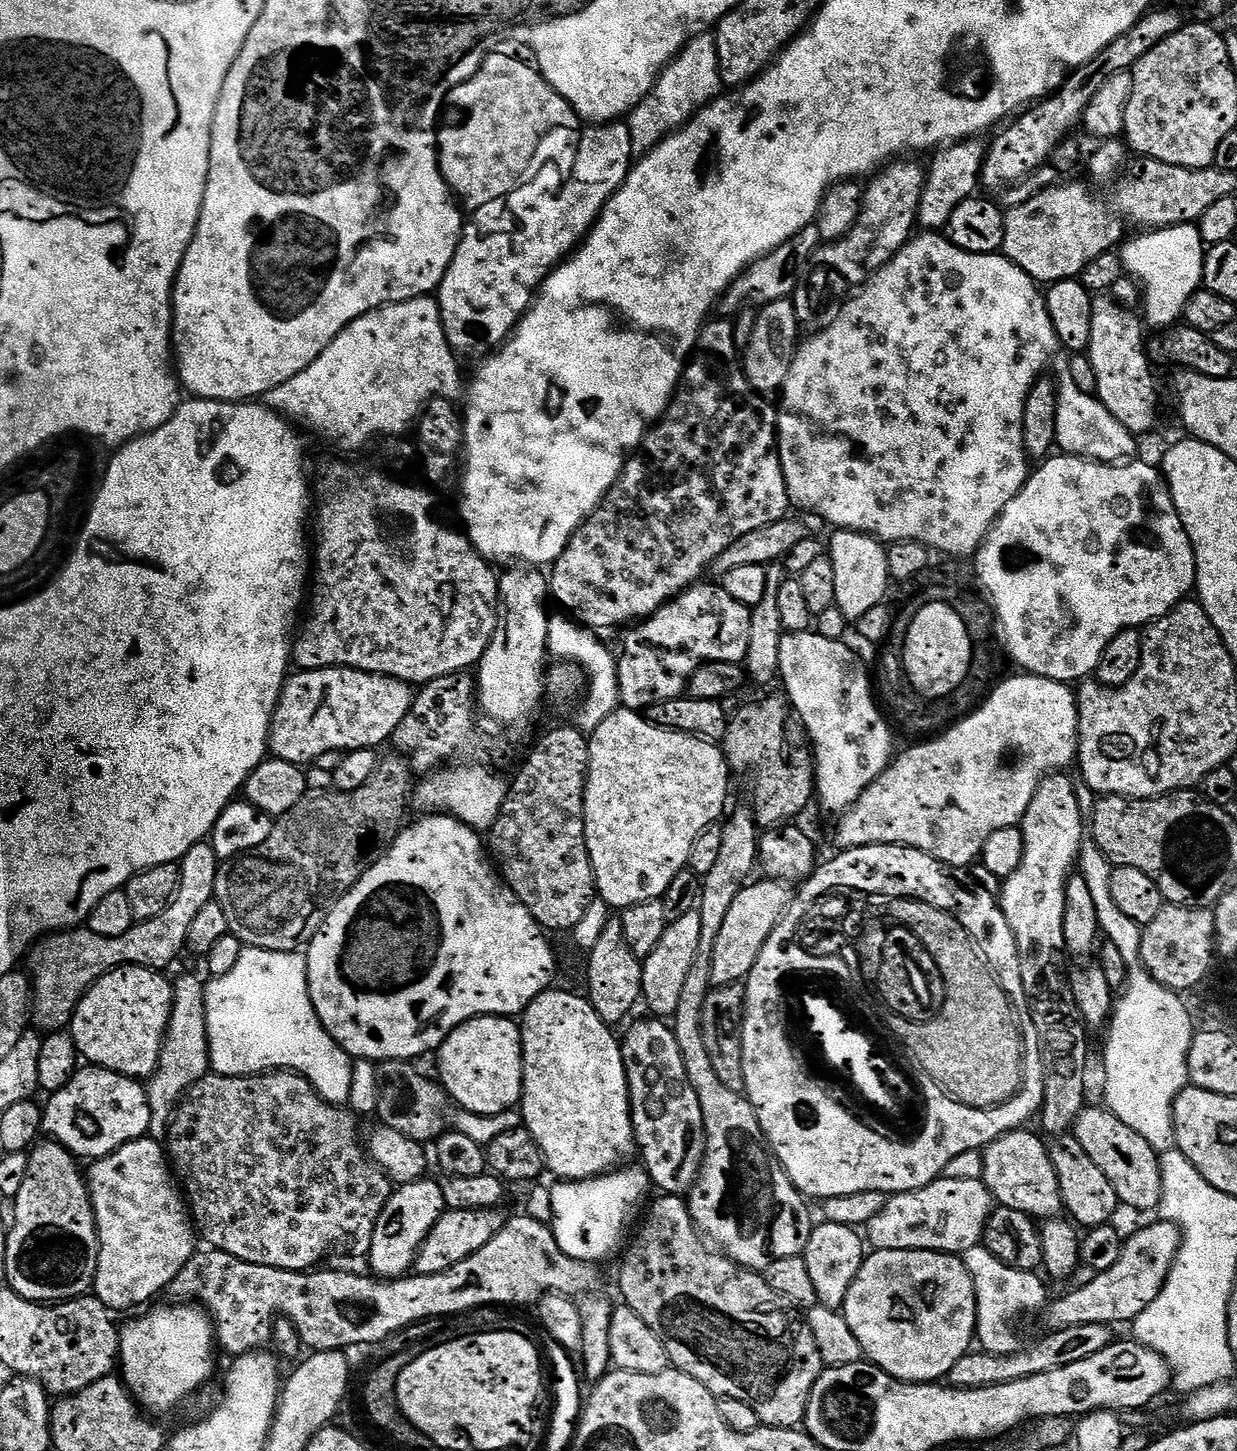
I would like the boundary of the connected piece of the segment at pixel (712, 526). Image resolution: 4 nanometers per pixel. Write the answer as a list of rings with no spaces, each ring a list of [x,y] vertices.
[[[712,318],[705,323],[704,327],[700,330],[700,337],[698,339],[698,347],[695,349],[694,354],[696,357],[692,360],[692,365],[685,367],[683,369],[682,375],[679,378],[679,383],[675,386],[675,391],[671,394],[671,399],[668,401],[667,408],[665,409],[662,416],[660,416],[658,422],[653,423],[651,427],[643,434],[642,447],[644,446],[644,457],[633,455],[631,459],[623,466],[623,471],[620,472],[619,476],[616,479],[616,485],[605,493],[603,500],[599,504],[599,507],[593,509],[591,513],[587,516],[587,519],[584,520],[578,528],[576,528],[573,535],[569,538],[568,544],[565,546],[565,549],[562,550],[560,557],[556,559],[556,563],[551,565],[550,568],[550,596],[553,601],[556,600],[569,612],[572,616],[577,616],[582,623],[585,624],[583,627],[588,630],[596,630],[592,628],[612,628],[615,624],[624,624],[627,620],[632,620],[631,622],[639,622],[649,616],[653,616],[663,604],[668,603],[669,600],[674,596],[679,596],[681,592],[686,588],[691,588],[693,584],[697,583],[701,579],[700,576],[703,574],[707,568],[711,569],[715,565],[716,559],[720,557],[727,548],[734,546],[734,542],[738,542],[738,538],[742,538],[746,534],[750,534],[750,530],[762,530],[762,526],[767,524],[773,524],[779,520],[785,519],[789,515],[788,508],[790,509],[790,501],[788,498],[788,491],[786,490],[786,482],[784,481],[784,475],[782,474],[782,466],[780,465],[780,453],[776,447],[776,418],[778,415],[777,409],[772,408],[767,404],[765,397],[763,395],[753,392],[750,382],[744,377],[744,369],[742,367],[741,357],[738,355],[738,344],[736,348],[736,336],[732,333],[732,323],[733,321],[728,318]]]

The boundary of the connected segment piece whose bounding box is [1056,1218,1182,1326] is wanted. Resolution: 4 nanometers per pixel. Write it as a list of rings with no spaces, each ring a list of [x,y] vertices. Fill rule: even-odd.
[[[1157,1219],[1157,1224],[1148,1224],[1140,1228],[1132,1237],[1124,1240],[1122,1258],[1110,1266],[1110,1270],[1097,1272],[1089,1284],[1068,1292],[1056,1304],[1056,1312],[1060,1315],[1059,1323],[1070,1324],[1111,1324],[1118,1326],[1122,1320],[1135,1320],[1162,1290],[1170,1270],[1174,1266],[1176,1256],[1180,1252],[1182,1233],[1180,1227],[1170,1220]]]

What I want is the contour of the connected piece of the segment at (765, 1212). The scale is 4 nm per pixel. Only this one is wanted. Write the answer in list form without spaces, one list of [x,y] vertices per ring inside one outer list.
[[[744,807],[730,816],[722,830],[718,858],[713,868],[702,877],[698,901],[702,938],[698,942],[694,970],[690,970],[686,978],[674,1017],[678,1050],[686,1066],[686,1078],[690,1078],[694,1094],[698,1094],[704,1123],[703,1155],[687,1189],[686,1203],[692,1223],[723,1255],[743,1268],[763,1270],[772,1260],[803,1256],[810,1242],[814,1219],[808,1213],[809,1201],[794,1187],[780,1159],[768,1145],[747,1096],[730,1090],[730,1086],[725,1086],[718,1074],[714,1074],[714,1065],[710,1062],[702,1034],[702,1010],[710,991],[714,938],[722,928],[730,902],[734,902],[751,877],[748,875],[752,868],[754,872],[758,864],[758,825],[751,811]]]

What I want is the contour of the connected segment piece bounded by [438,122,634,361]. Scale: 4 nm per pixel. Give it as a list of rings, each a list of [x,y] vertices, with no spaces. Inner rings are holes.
[[[627,123],[592,124],[582,136],[579,149],[576,180],[573,180],[572,184],[568,183],[568,191],[588,194],[580,198],[556,198],[554,202],[548,194],[548,189],[552,188],[552,176],[543,175],[532,187],[524,188],[516,196],[512,196],[509,209],[502,217],[495,220],[488,215],[476,216],[475,223],[471,223],[471,227],[464,227],[460,233],[460,245],[456,247],[454,258],[438,289],[440,322],[444,327],[448,345],[457,357],[469,356],[470,359],[479,361],[493,350],[499,349],[509,339],[510,333],[520,323],[524,313],[532,307],[534,293],[544,283],[544,279],[587,237],[608,205],[608,200],[628,179],[628,173],[634,164],[634,153]],[[558,210],[560,216],[546,216]]]

